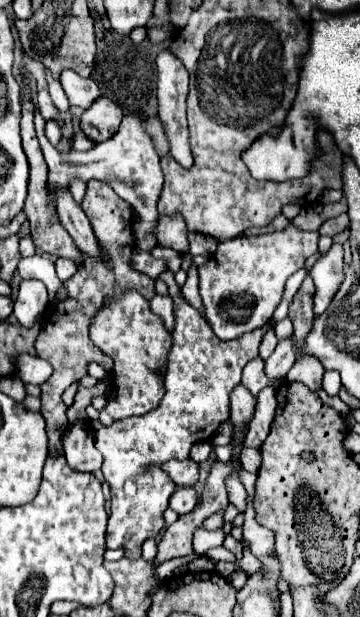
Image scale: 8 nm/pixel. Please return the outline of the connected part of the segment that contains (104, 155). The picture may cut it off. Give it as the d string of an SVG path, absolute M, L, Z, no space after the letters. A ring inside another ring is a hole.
M33 112L35 116L35 130L37 138L45 156L45 162L49 166L49 190L55 194L55 190L69 188L69 182L73 178L83 178L89 182L91 178L105 180L123 200L127 200L133 210L139 214L141 222L133 224L133 236L137 242L137 248L151 252L157 242L153 240L153 224L157 224L157 200L163 188L163 172L159 166L159 154L155 150L155 144L151 136L143 130L143 120L137 114L127 114L123 116L123 122L117 130L117 134L111 140L105 140L101 144L95 144L87 152L59 152L45 136L45 118L39 112Z

